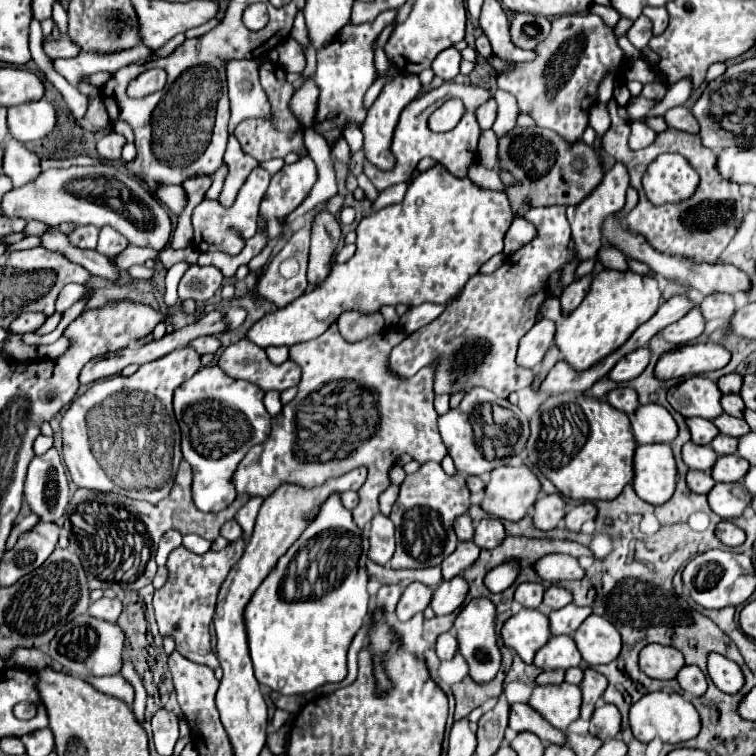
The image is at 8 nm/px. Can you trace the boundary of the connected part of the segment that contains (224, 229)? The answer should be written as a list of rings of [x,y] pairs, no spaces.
[[[257,166],[249,174],[247,182],[241,186],[241,190],[239,190],[239,194],[237,194],[237,198],[235,198],[235,202],[233,202],[231,208],[223,208],[219,200],[207,200],[207,198],[201,204],[197,204],[195,210],[193,210],[193,216],[191,216],[193,230],[195,230],[195,236],[193,236],[195,248],[201,250],[201,252],[205,252],[207,246],[217,246],[221,252],[239,254],[243,250],[245,242],[251,236],[255,236],[255,232],[257,232],[259,202],[261,202],[265,190],[269,186],[269,180],[271,180],[269,172],[265,168],[261,168],[261,166]]]

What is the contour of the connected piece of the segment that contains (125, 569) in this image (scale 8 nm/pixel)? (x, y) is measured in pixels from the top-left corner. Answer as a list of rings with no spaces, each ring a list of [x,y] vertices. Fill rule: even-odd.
[[[183,460],[175,478],[175,486],[171,496],[159,502],[157,506],[149,502],[139,502],[131,498],[123,498],[119,494],[103,494],[87,488],[79,488],[69,506],[67,518],[71,520],[69,526],[69,548],[79,554],[79,560],[87,572],[89,588],[91,590],[105,590],[105,588],[125,588],[125,590],[139,590],[153,582],[155,576],[155,552],[161,536],[167,530],[177,530],[181,534],[197,534],[209,542],[219,536],[223,522],[235,518],[241,506],[247,504],[249,496],[239,494],[231,506],[221,512],[203,514],[197,510],[193,496],[191,496],[191,482],[193,470]]]

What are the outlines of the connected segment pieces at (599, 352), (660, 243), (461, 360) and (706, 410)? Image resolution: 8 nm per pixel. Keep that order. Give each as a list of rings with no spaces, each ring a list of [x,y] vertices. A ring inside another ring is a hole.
[[[607,268],[593,276],[587,296],[571,316],[563,318],[559,306],[551,308],[547,316],[557,324],[555,344],[559,346],[563,358],[575,370],[585,370],[617,350],[637,330],[637,326],[647,322],[657,312],[659,300],[661,290],[653,274],[641,276],[631,270],[619,272]]]
[[[615,98],[609,100],[607,110],[609,110],[609,116],[611,116],[611,126],[603,134],[603,150],[605,150],[605,154],[613,156],[617,162],[623,162],[627,166],[629,180],[631,180],[629,184],[639,192],[639,204],[629,212],[629,216],[625,220],[627,230],[631,230],[633,234],[643,234],[647,238],[647,242],[663,254],[691,258],[693,262],[711,262],[711,264],[719,262],[721,252],[729,246],[729,242],[737,234],[737,230],[743,222],[743,216],[745,216],[739,184],[723,180],[719,176],[719,172],[715,170],[715,152],[705,148],[699,142],[699,134],[689,134],[689,132],[683,132],[683,130],[677,130],[677,128],[667,128],[665,132],[661,132],[657,136],[655,144],[651,144],[645,150],[635,152],[635,150],[629,148],[629,136],[631,136],[629,130],[631,128],[629,128],[627,122],[623,122],[619,118]],[[663,152],[677,152],[685,160],[689,160],[689,164],[695,166],[697,174],[701,176],[701,182],[695,188],[695,194],[691,198],[683,200],[683,202],[651,206],[651,202],[643,194],[641,176],[647,170],[649,162]]]
[[[565,206],[529,210],[525,220],[535,224],[535,238],[515,254],[507,256],[503,266],[493,274],[475,274],[469,278],[457,302],[449,304],[439,318],[395,346],[389,356],[389,364],[395,372],[409,378],[433,362],[435,356],[441,356],[435,374],[435,394],[455,394],[459,390],[481,386],[499,398],[507,398],[511,392],[527,388],[533,382],[535,372],[515,364],[517,344],[537,322],[539,306],[551,294],[545,282],[549,274],[563,270],[561,288],[565,288],[573,280],[575,264],[569,260],[573,252],[567,248],[571,230]]]
[[[691,376],[681,384],[673,386],[667,394],[667,400],[685,418],[701,416],[713,420],[723,414],[723,408],[719,404],[721,390],[713,380],[703,376]]]

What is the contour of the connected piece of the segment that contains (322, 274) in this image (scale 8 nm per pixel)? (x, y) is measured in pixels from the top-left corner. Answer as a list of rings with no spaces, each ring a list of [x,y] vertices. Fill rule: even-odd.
[[[321,210],[313,222],[311,234],[311,252],[309,252],[309,270],[307,280],[309,284],[321,284],[331,270],[335,248],[341,240],[341,226],[335,216]]]

